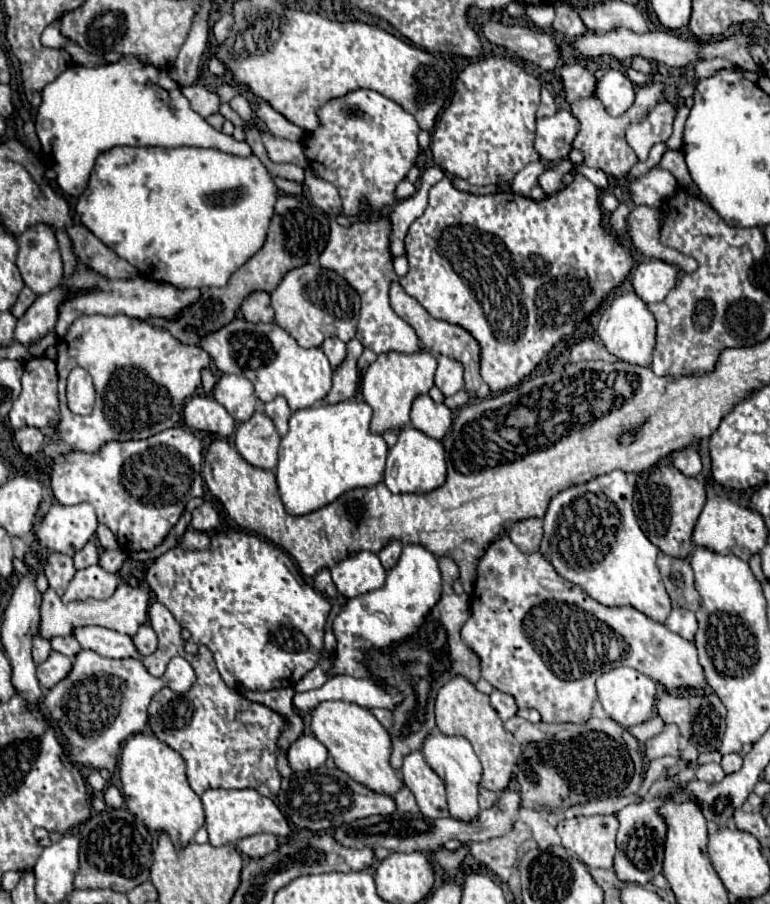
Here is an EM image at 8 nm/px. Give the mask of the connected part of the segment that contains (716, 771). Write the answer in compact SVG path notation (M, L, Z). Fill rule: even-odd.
M718 763L702 765L702 767L698 767L698 771L696 771L696 777L698 777L700 781L722 781L724 775L726 775L726 773L722 771L722 767L720 767Z

